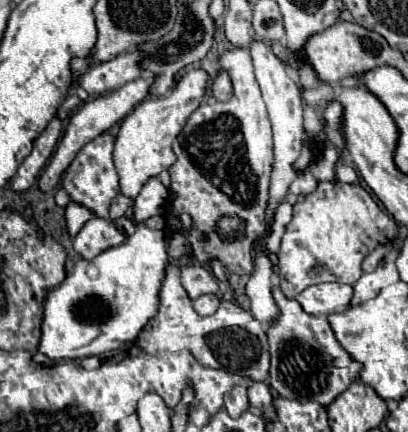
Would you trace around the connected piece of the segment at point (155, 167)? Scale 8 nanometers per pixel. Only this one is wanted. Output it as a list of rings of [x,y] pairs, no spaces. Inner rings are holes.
[[[190,69],[178,79],[176,87],[172,87],[168,95],[160,99],[152,97],[142,101],[122,121],[114,145],[114,167],[120,175],[120,191],[124,195],[136,197],[150,177],[156,177],[160,171],[168,169],[176,161],[176,155],[172,151],[172,141],[180,133],[188,117],[198,109],[204,95],[206,79],[208,79],[206,71]]]

